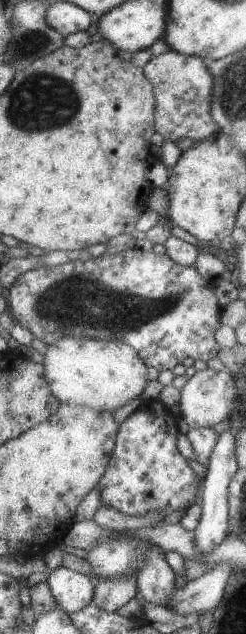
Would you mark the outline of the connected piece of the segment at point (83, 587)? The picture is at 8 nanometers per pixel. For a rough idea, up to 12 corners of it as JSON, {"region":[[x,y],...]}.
{"region":[[57,567],[45,581],[56,607],[72,614],[91,603],[94,582]]}

